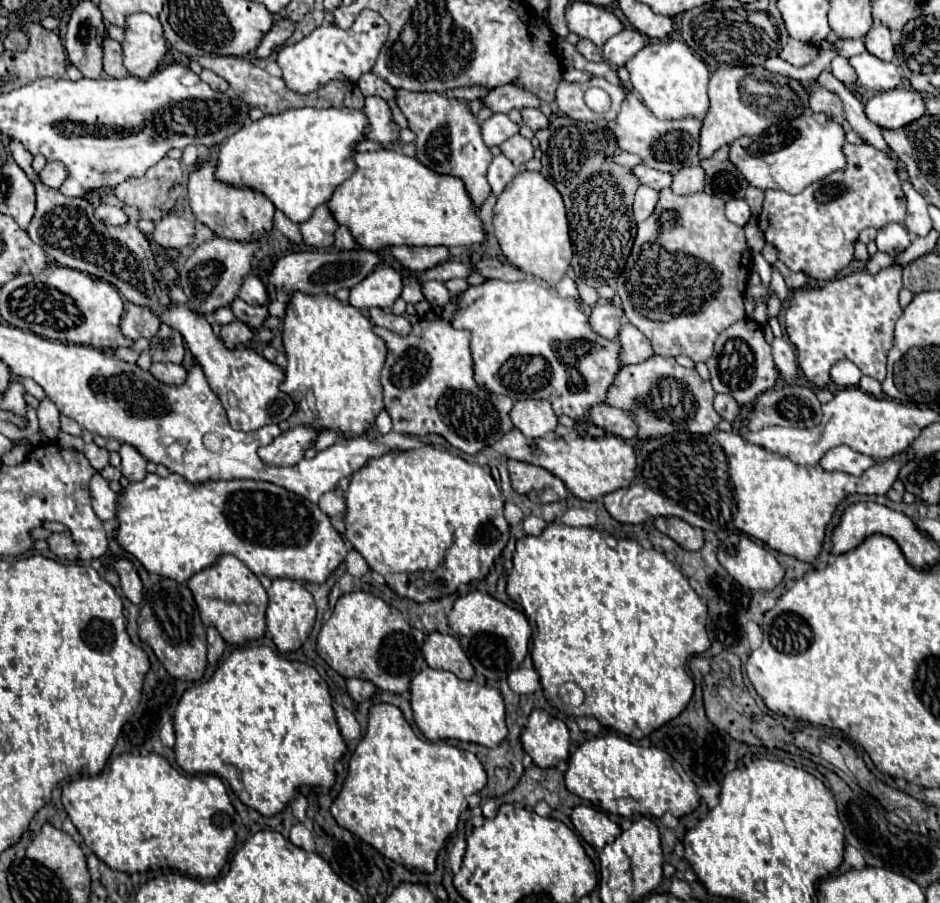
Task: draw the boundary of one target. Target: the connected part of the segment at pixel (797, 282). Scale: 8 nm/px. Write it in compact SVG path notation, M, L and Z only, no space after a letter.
M777 260L775 262L775 266L779 268L779 272L783 274L783 278L785 278L785 282L791 286L791 288L799 288L799 286L803 286L803 284L809 284L809 282L813 282L809 276L805 276L805 274L799 274L799 272L791 272L781 260Z

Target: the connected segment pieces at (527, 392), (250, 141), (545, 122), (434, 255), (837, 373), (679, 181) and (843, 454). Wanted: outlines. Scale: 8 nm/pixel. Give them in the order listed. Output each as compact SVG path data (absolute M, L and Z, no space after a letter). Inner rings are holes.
M489 280L463 292L461 298L457 298L457 306L459 310L453 316L453 326L473 332L471 354L475 360L475 380L487 390L511 396L513 400L545 398L553 404L557 416L567 414L577 422L587 422L587 412L597 404L605 404L607 390L613 384L617 370L623 368L623 362L617 362L621 344L593 332L589 314L575 298L559 298L537 280Z
M297 108L275 116L263 116L261 120L243 126L237 134L223 142L217 178L229 182L231 186L247 186L263 192L277 210L285 212L295 224L301 224L311 218L319 204L329 202L337 186L351 178L357 168L353 160L357 150L353 146L367 140L367 128L369 120L361 108Z
M523 108L521 114L523 114L523 122L525 122L533 132L543 130L545 126L549 126L549 118L547 118L541 110L537 110L537 108Z
M389 246L387 248L391 256L395 256L407 270L413 272L425 272L427 268L433 268L441 262L447 262L449 254L445 246Z
M849 360L837 362L837 364L833 366L833 370L831 370L833 382L835 382L837 386L841 386L841 388L845 388L845 386L857 386L859 380L861 380L861 376L863 376L861 370L859 370L853 362L849 362Z
M687 166L675 172L671 190L675 194L695 194L703 192L703 186L705 186L705 172L701 170L701 166Z
M837 446L831 452L827 452L825 458L821 458L821 468L829 470L829 472L839 470L839 472L859 476L869 466L873 466L875 462L877 462L875 458L869 458L869 456L861 454L861 452L855 452L855 450L847 448L847 446Z

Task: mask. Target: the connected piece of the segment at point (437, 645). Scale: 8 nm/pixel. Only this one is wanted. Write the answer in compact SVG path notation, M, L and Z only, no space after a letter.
M431 632L425 638L425 644L423 644L421 652L425 656L425 662L431 668L449 670L449 672L457 674L457 678L461 678L461 680L471 680L473 674L475 674L467 654L459 646L459 640L451 634Z

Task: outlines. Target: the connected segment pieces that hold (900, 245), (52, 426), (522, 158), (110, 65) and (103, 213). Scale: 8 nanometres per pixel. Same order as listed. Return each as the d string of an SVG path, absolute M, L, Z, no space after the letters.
M889 222L889 224L885 224L883 228L877 230L875 244L877 244L879 252L899 254L899 252L903 252L911 244L911 234L905 230L903 224Z
M49 398L39 402L37 418L39 418L39 432L43 436L55 440L57 438L57 430L59 430L59 412L57 412L57 406Z
M515 134L501 144L501 152L513 162L515 168L521 168L533 158L533 144L525 136Z
M109 36L103 42L103 68L109 78L123 78L129 74L129 70L125 70L125 66L123 66L121 44Z
M101 204L101 206L95 208L95 214L97 214L97 218L99 218L101 222L105 222L105 224L109 224L109 226L121 226L121 224L125 224L125 222L129 220L127 214L125 214L125 210L119 208L119 206Z

